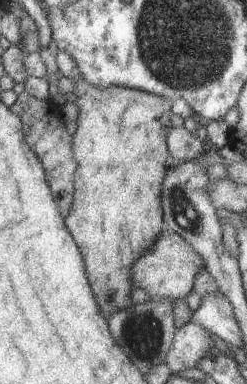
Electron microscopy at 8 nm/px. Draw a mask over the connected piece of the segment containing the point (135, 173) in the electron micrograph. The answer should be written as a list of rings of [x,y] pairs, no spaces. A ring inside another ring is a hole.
[[[58,57],[55,64],[62,76],[73,80],[73,104],[79,112],[74,120],[77,127],[71,141],[76,162],[72,201],[68,215],[62,221],[80,252],[92,295],[95,295],[98,309],[106,319],[115,310],[131,304],[128,292],[133,285],[128,270],[150,248],[164,226],[160,196],[166,177],[166,138],[171,129],[169,118],[172,116],[172,101],[134,88],[115,85],[92,87],[82,80],[74,62]]]

